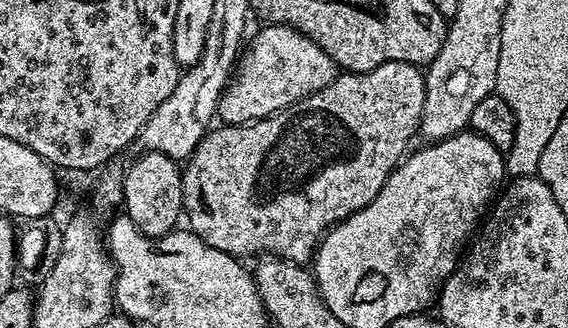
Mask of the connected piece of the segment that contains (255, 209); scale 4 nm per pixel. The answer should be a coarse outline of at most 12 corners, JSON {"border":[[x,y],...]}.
{"border":[[409,62],[203,135],[188,229],[312,263],[421,125]]}

